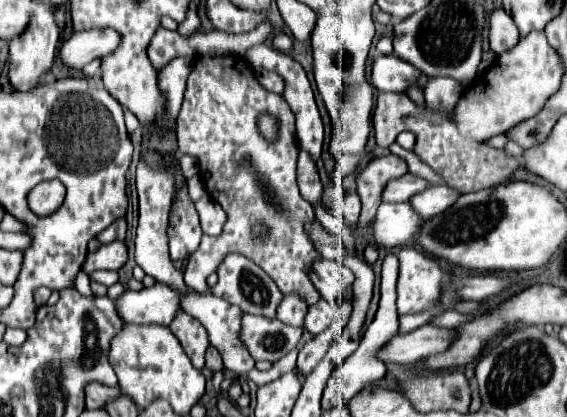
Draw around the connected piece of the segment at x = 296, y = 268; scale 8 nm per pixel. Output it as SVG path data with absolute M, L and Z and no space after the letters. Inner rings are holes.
M221 56L197 58L187 78L187 90L185 90L183 106L177 118L177 140L179 140L181 154L189 154L197 158L199 172L201 172L201 178L205 180L207 192L227 212L223 234L217 238L203 236L199 248L191 254L185 276L183 276L185 284L197 292L205 292L209 288L205 280L211 272L217 270L217 264L229 252L241 252L243 256L249 256L255 264L259 264L283 294L305 292L305 296L309 296L309 304L315 304L321 298L321 294L313 290L313 284L309 284L307 274L309 274L309 260L313 260L313 256L319 256L319 254L311 244L311 240L307 238L305 226L303 226L305 222L313 220L315 214L313 214L313 208L309 208L309 204L301 200L301 194L295 182L299 146L295 140L295 114L291 112L285 98L261 88L261 84L257 82L245 58L221 58ZM261 112L275 114L281 122L281 136L275 142L267 142L257 130L257 114ZM257 222L263 222L269 226L269 236L263 242L253 242L253 236L251 236L251 226Z

